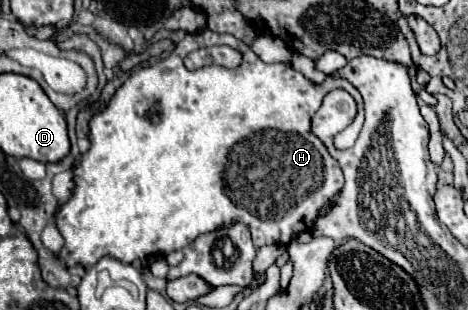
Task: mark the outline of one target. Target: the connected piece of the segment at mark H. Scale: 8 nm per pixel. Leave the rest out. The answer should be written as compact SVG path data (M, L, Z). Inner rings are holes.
M203 30L203 32L195 32L195 34L187 34L171 52L169 58L157 62L155 66L149 68L141 68L137 70L111 98L109 106L95 114L91 120L91 132L89 132L89 140L91 140L91 148L83 154L83 162L79 166L75 166L75 192L73 198L63 204L57 212L57 228L61 232L61 236L65 238L65 246L61 248L61 258L65 260L65 264L71 268L75 264L83 264L83 266L93 266L95 262L99 262L103 256L113 256L117 260L121 260L123 264L131 264L133 260L143 260L149 258L151 254L161 254L167 256L173 250L183 250L187 244L191 244L199 234L207 234L213 232L221 226L231 226L235 222L243 222L253 236L253 244L255 248L261 248L265 244L281 244L287 246L299 232L309 232L315 224L315 218L319 216L321 208L325 208L343 188L343 172L339 162L335 162L335 158L331 158L331 154L327 152L327 148L323 146L321 140L317 140L317 136L311 132L311 118L317 112L317 108L321 106L321 100L327 92L331 92L333 88L343 88L347 90L355 100L357 100L357 114L353 122L342 132L338 133L334 138L334 145L339 150L351 148L357 140L357 136L361 132L364 123L364 103L363 98L355 86L351 86L351 82L347 82L345 78L333 78L327 76L321 84L313 84L311 80L307 80L303 74L299 74L297 70L293 70L289 64L265 64L243 40L231 36L231 34L217 34L211 30ZM215 44L227 44L235 50L239 50L243 54L243 62L239 64L237 70L229 70L229 68L221 68L221 66L207 66L201 70L185 70L183 66L183 58L197 48L203 46L215 46Z

